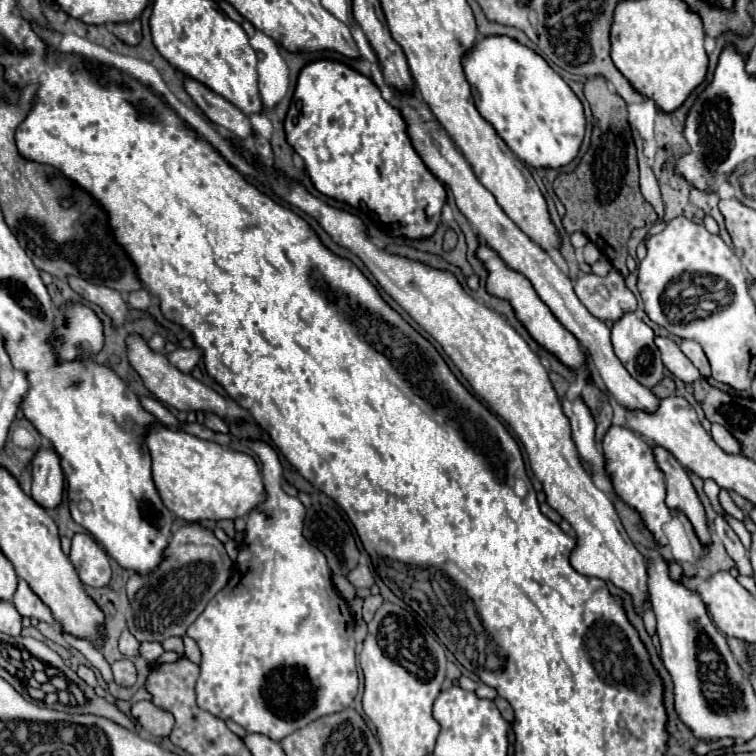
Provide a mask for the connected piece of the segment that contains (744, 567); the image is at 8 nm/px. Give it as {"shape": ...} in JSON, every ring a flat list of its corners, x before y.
{"shape":[[716,517,716,521,714,521,714,529,716,529,718,539,724,543,726,553,734,559,738,573,740,573,740,575,748,575,748,577,752,577,752,565,750,565,748,553,746,553,744,545,740,543,738,535,732,531,732,527,730,527,722,517]]}

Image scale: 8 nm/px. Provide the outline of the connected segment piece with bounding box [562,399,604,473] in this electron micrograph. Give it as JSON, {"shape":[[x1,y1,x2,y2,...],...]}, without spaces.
{"shape":[[582,399,562,401,562,409,572,425,572,439,584,461,592,461,594,469,604,473,604,455,594,441,594,419]]}

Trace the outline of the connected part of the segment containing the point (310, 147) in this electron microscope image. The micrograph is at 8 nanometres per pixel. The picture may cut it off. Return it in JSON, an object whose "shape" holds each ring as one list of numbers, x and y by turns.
{"shape":[[320,59,306,65,300,71,284,125,290,147,304,159,310,179,322,195,364,213,376,213,380,223,386,225,388,231,396,237,428,239,436,231,440,223,440,211,446,203,444,185,426,169,422,159,416,155,410,137,406,135,406,123,402,115,396,107,382,99,372,79,356,73,354,69,338,61]]}

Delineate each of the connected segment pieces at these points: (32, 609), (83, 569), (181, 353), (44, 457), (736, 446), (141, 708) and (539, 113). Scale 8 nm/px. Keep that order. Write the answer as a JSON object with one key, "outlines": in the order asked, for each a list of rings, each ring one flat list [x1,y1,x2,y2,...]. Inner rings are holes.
{"outlines":[[[22,579,18,581,18,589,12,597,12,603,22,617,30,617,30,619,38,619,38,621,46,621,50,625,56,625,50,609,32,593,28,583]],[[88,533,72,537,70,561,76,567,80,581,88,587,106,587,112,579,108,555]],[[194,347,194,349,176,349,176,351,172,351,172,353,168,353,166,355,168,357,168,361,174,365,174,367,178,367,180,371,184,371,184,373,190,373,192,369,194,369,194,365,198,363,198,359,200,359,200,351]],[[40,449,32,461,32,491,30,497,42,509,56,509,62,503,64,473,54,449]],[[712,423,712,439,726,451,726,453,740,453,740,443,720,425,720,423]],[[150,701,132,703,132,717,144,731,148,731,156,739,170,737,174,727,174,717,170,713,164,713,162,709,156,709]],[[494,35,480,39,466,53,462,65,466,79,472,87,476,109,488,123,492,123,496,133,506,141,506,145,514,151,518,159,534,169,560,169,576,159,586,129,582,103,566,85,566,81,540,55,510,37]]]}

